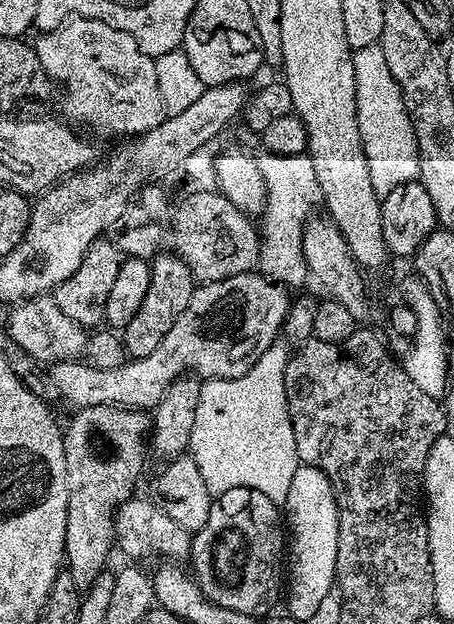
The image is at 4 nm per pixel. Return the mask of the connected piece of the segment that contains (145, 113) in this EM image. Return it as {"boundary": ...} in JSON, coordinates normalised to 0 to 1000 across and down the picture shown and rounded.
{"boundary":[[[165,26],[121,48],[81,58],[86,61],[70,67],[79,90],[88,90],[88,103],[97,103],[112,133],[128,136],[130,131],[145,143],[145,170],[159,188],[251,215],[278,215],[269,218],[324,215],[370,188],[346,135],[341,95],[328,93],[282,51],[264,51],[264,45],[247,45],[220,32]]]}

